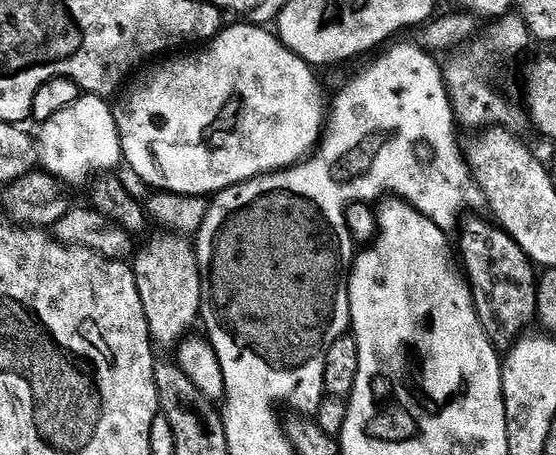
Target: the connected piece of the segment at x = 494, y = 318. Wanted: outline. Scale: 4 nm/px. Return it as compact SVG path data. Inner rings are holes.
M470 220L465 221L464 227L461 229L462 232L462 260L460 256L460 264L464 269L464 275L470 285L470 290L474 294L474 305L478 311L478 317L480 322L484 326L484 330L488 334L488 338L494 344L495 348L499 350L509 350L514 347L516 341L527 331L526 328L530 323L535 323L538 314L538 282L536 279L536 268L535 265L526 257L526 255L520 250L520 246L511 236L502 229L497 223L491 222L492 224L485 224L482 220Z

